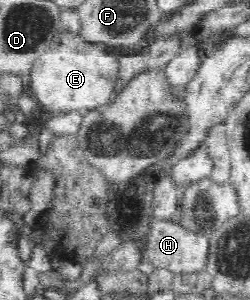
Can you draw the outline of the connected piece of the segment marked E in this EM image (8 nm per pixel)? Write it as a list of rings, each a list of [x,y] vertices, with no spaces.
[[[59,34],[49,44],[47,52],[35,60],[29,75],[31,98],[45,115],[69,110],[85,114],[112,102],[118,79],[118,61],[117,56],[107,52],[101,43],[90,44],[79,35]]]

